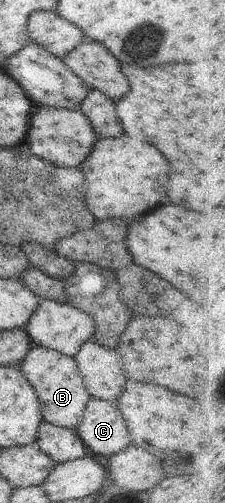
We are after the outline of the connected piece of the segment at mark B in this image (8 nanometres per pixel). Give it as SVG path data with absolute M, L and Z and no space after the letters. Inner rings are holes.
M33 345L18 367L36 390L43 421L74 430L80 424L86 404L91 399L78 372L75 357L62 354L56 349Z

